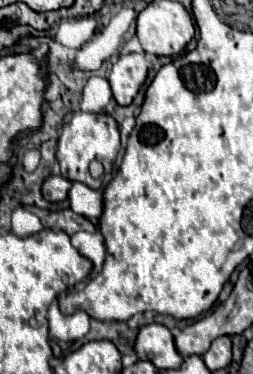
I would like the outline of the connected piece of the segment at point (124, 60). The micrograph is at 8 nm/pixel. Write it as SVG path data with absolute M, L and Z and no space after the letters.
M121 54L113 64L107 80L113 90L113 98L121 106L129 106L137 96L139 88L147 78L147 58L145 54Z

